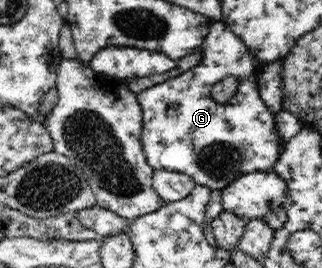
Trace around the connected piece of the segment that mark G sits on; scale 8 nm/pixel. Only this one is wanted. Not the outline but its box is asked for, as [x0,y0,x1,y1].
[136,21,285,191]

